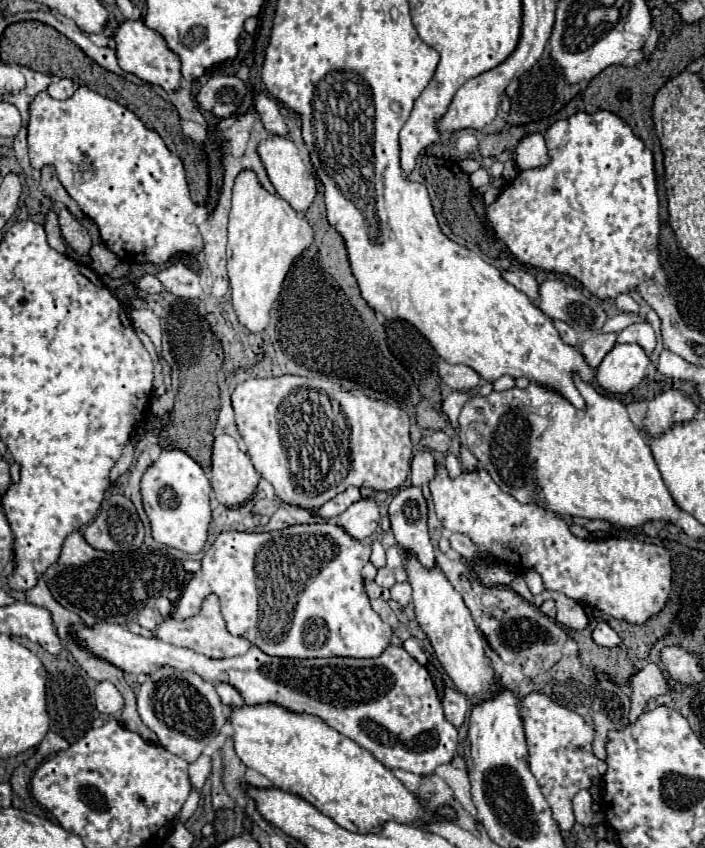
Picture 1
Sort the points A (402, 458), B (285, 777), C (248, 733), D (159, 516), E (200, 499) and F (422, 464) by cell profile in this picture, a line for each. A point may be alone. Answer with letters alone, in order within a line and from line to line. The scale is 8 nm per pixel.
A
B C
D E
F

